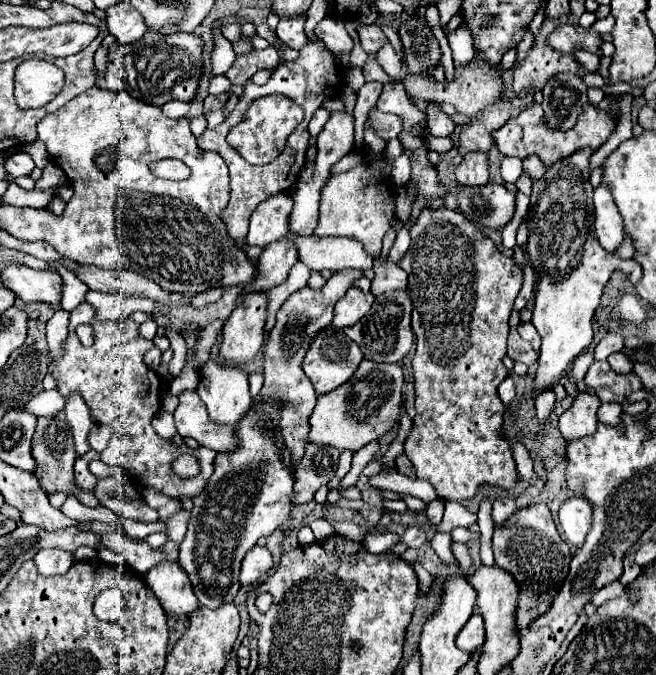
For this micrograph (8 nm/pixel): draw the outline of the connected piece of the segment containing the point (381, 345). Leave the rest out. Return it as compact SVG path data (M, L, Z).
M385 292L375 298L371 310L359 324L345 328L345 334L357 342L363 356L373 362L399 362L413 346L413 330L411 330L411 298L407 292Z

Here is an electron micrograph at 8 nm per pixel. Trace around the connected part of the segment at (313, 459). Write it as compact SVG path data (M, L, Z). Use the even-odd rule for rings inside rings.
M307 444L303 458L297 460L295 466L295 486L293 486L295 504L311 502L313 494L335 476L339 454L341 452L331 446Z

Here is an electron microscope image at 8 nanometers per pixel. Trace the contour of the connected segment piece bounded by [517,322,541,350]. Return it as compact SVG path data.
M521 322L521 324L517 326L517 330L519 330L521 338L525 338L527 342L531 342L533 348L539 350L539 346L541 346L541 336L539 336L539 332L535 330L535 326L533 326L531 322Z

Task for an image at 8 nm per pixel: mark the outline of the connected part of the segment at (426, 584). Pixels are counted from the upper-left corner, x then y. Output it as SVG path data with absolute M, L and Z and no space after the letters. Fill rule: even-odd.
M416 563L413 568L419 579L419 588L421 588L423 592L431 590L431 584L433 584L433 578L431 578L431 574L429 574L429 572L427 572L427 570L425 570L419 563Z

